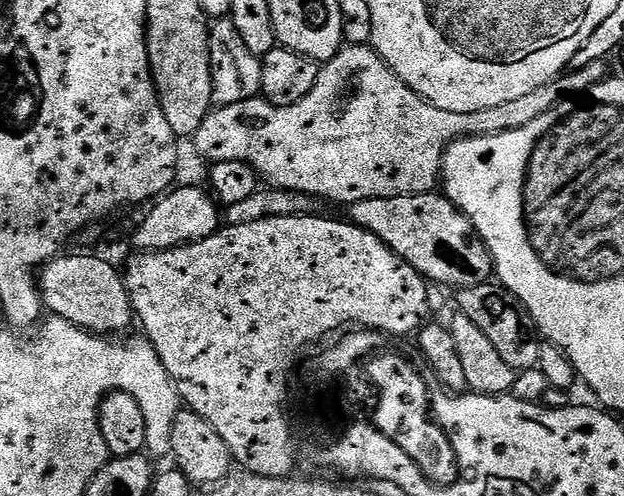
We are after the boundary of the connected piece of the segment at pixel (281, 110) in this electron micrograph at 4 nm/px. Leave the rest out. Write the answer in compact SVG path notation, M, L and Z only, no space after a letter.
M346 44L329 61L324 62L320 66L317 78L315 79L315 87L311 87L311 91L307 91L307 95L303 95L303 99L299 99L299 103L273 105L271 102L266 101L264 97L258 95L251 99L243 99L243 103L231 103L230 105L214 108L207 115L207 119L203 119L203 123L199 123L199 131L191 139L191 145L194 145L197 148L198 155L206 157L209 163L227 160L242 161L245 164L249 164L257 177L262 182L268 183L272 188L287 189L291 192L308 194L315 199L326 197L327 200L334 201L335 204L342 205L342 207L354 205L363 199L407 197L414 193L427 193L438 188L441 175L441 160L445 158L445 151L453 142L460 141L463 137L478 137L480 133L491 135L492 133L502 133L503 131L513 131L519 127L525 127L527 123L531 123L534 119L539 119L539 115L551 111L551 107L558 105L560 101L570 100L587 92L588 89L593 85L597 85L600 81L604 81L607 76L605 66L606 62L602 60L587 63L585 67L579 67L578 69L570 68L555 80L543 83L543 87L535 87L535 91L531 91L531 95L522 95L520 99L511 99L511 103L503 103L499 107L487 107L487 111L452 113L451 111L443 111L439 107L427 103L415 91L411 91L411 87L407 87L407 83L403 83L403 79L399 79L399 75L395 75L395 71L391 71L391 67L387 67L384 59L369 45Z

